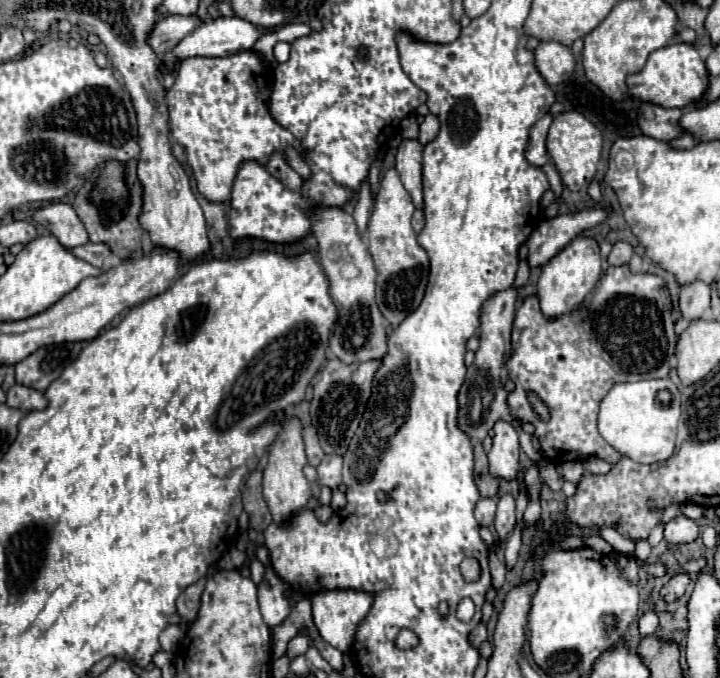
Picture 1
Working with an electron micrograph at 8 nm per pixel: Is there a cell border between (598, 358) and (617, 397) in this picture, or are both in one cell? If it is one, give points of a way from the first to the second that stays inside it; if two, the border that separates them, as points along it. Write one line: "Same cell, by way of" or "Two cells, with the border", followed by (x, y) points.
Two cells, with the border (623, 457), (618, 450), (612, 448), (602, 438), (598, 430), (599, 407), (604, 396), (612, 389), (612, 386), (619, 383), (636, 382)

